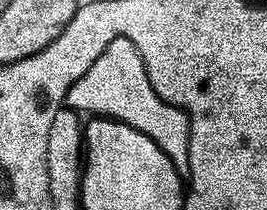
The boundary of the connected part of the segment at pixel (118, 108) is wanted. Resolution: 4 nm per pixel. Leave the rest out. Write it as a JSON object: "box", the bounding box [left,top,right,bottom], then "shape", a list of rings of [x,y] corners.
{"box":[65,40,191,160],"shape":[[[112,40],[101,52],[101,56],[93,61],[89,72],[85,72],[81,80],[71,85],[65,102],[78,112],[88,110],[88,115],[106,116],[132,126],[137,132],[143,132],[153,140],[157,148],[171,159],[183,160],[187,157],[191,117],[180,106],[170,106],[165,100],[161,100],[161,96],[157,96],[157,92],[153,92],[143,58],[137,52],[133,40]]]}

